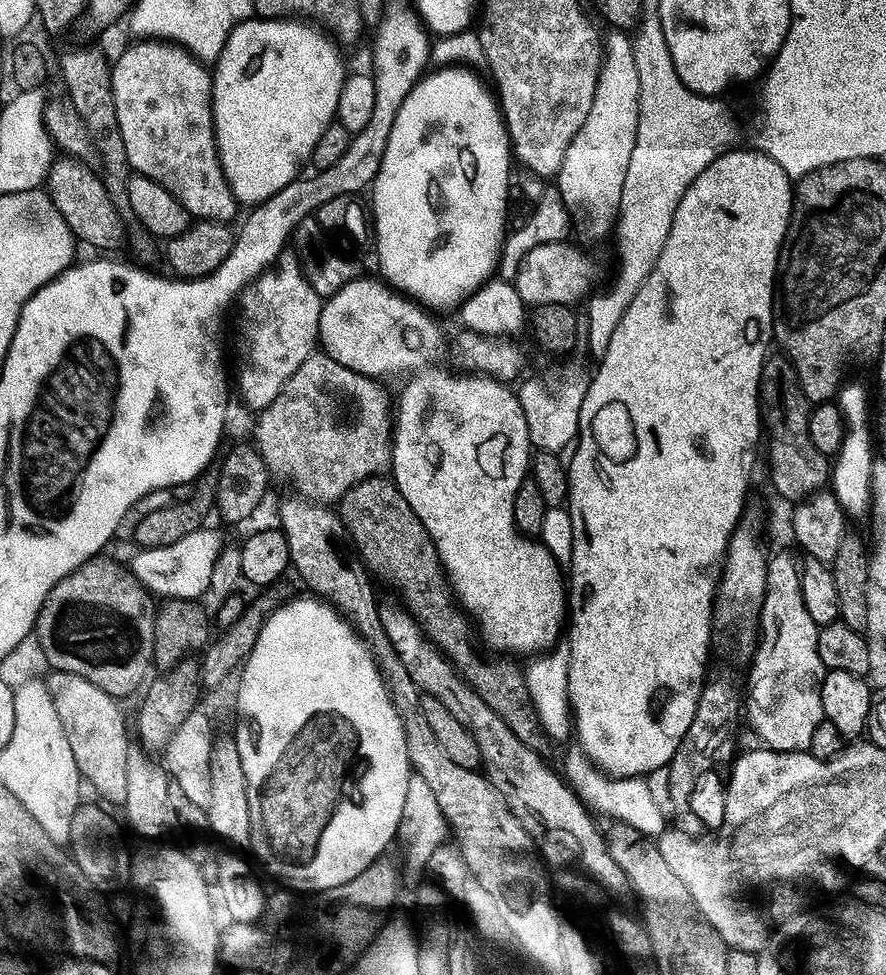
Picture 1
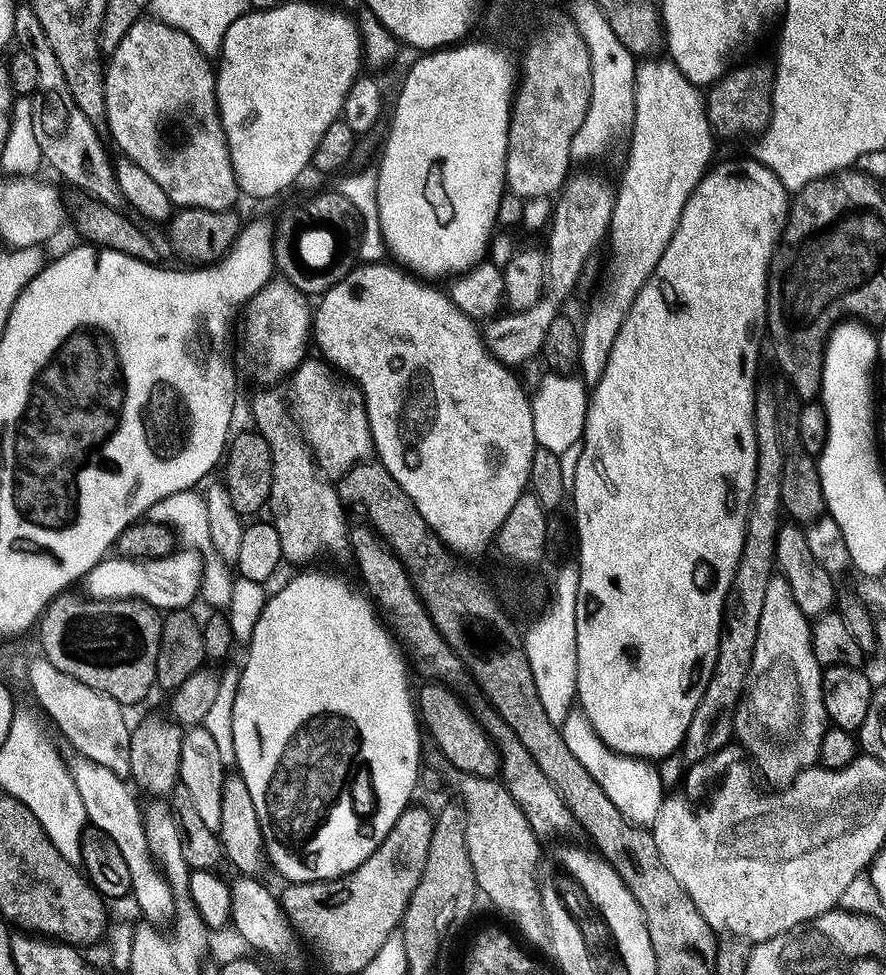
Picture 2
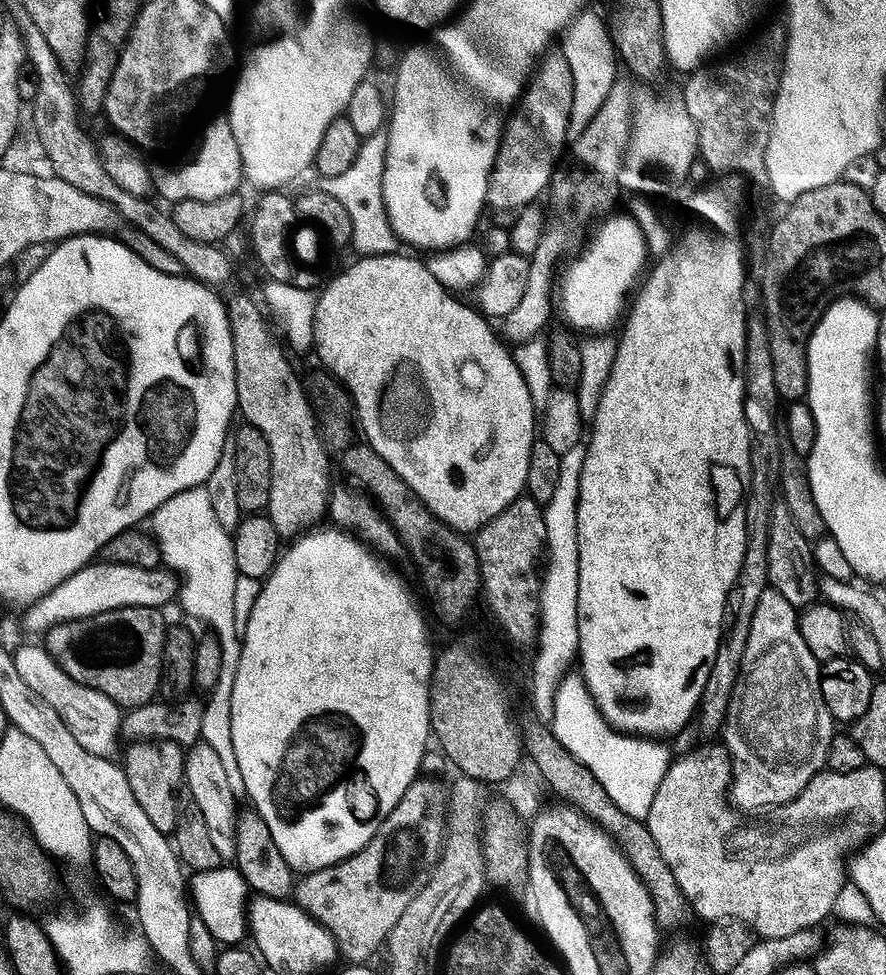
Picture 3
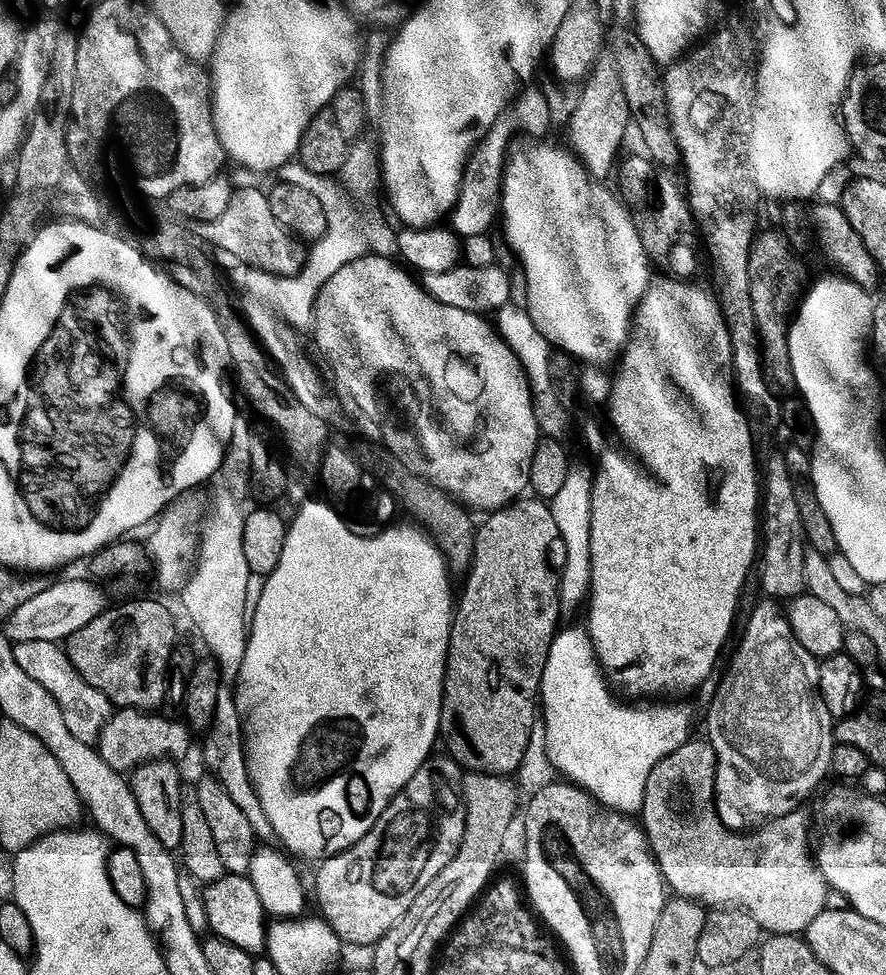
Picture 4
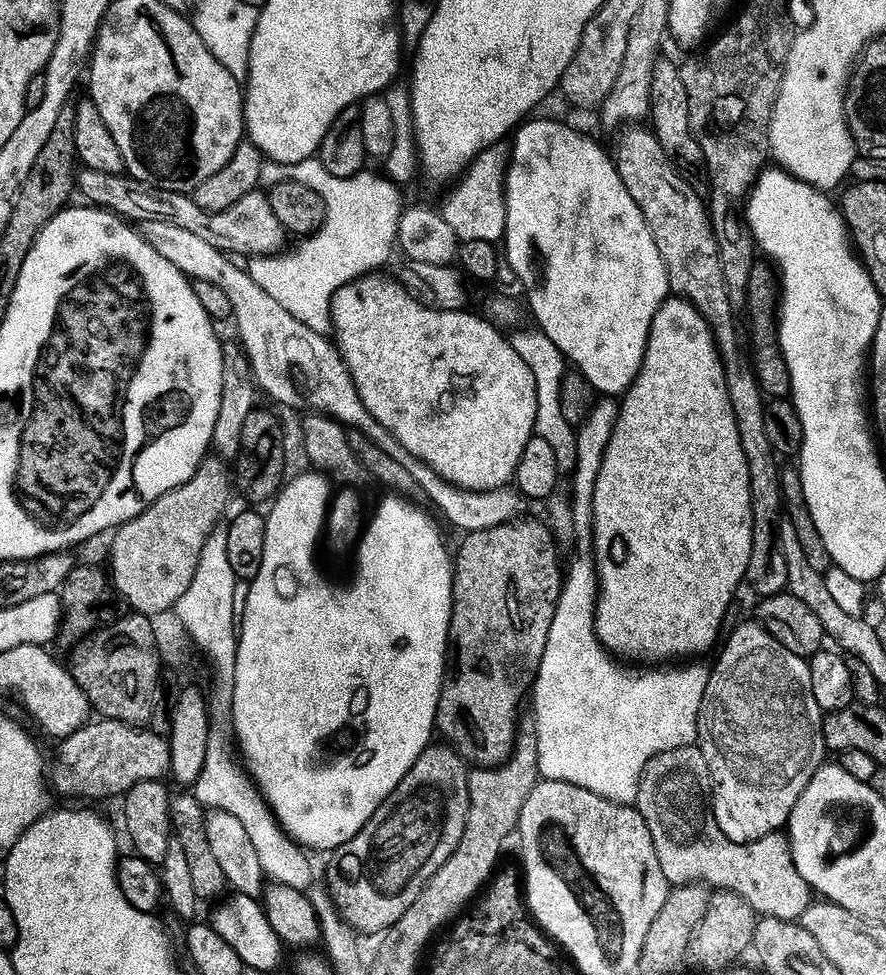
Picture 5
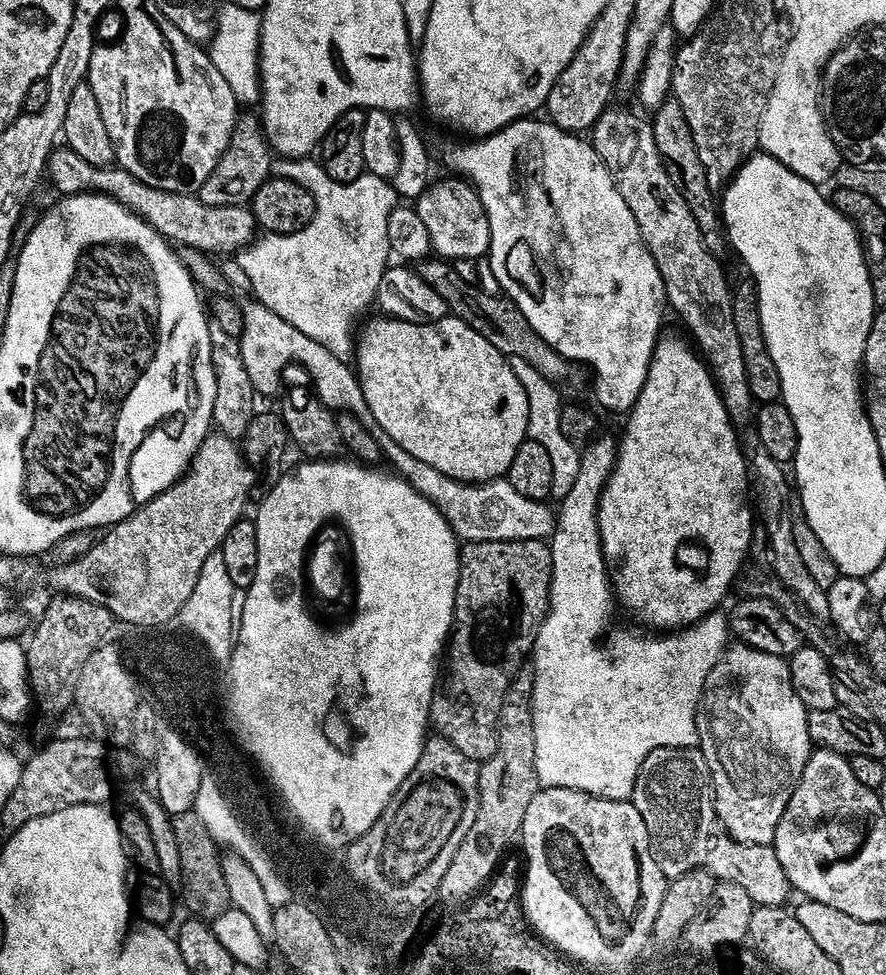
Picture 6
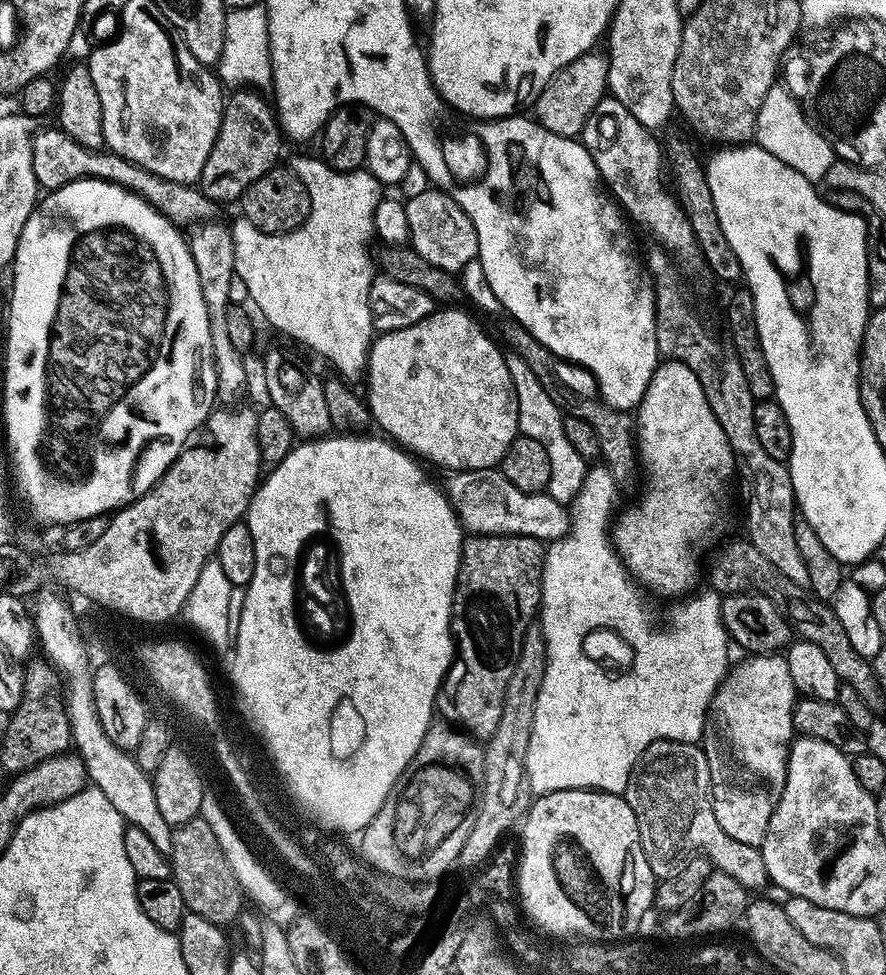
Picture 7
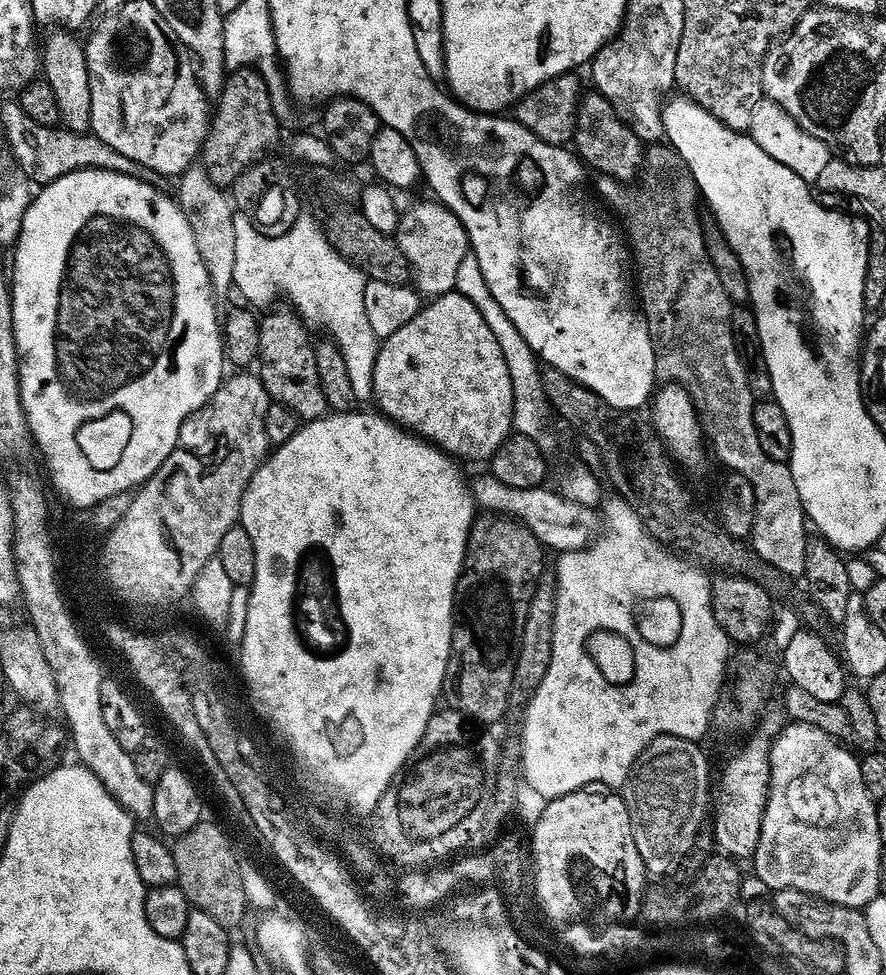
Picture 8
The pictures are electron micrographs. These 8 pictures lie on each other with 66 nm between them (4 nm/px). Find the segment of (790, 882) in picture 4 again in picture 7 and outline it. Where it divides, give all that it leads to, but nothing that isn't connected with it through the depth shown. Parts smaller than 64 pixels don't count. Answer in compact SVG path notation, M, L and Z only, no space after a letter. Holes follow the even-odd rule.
M656 740L646 746L632 767L622 795L630 810L634 810L634 818L638 818L642 850L657 878L669 875L670 870L677 867L676 852L684 856L688 848L701 848L713 869L730 874L730 878L738 878L743 888L755 890L769 883L766 862L762 862L759 847L730 838L730 834L718 826L712 809L710 766L699 743Z

